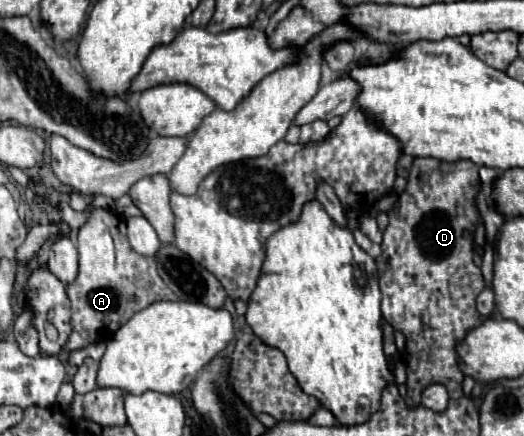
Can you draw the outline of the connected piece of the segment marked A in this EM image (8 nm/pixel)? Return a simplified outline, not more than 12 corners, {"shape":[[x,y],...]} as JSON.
{"shape":[[93,211],[69,285],[69,351],[177,301],[125,219]]}

